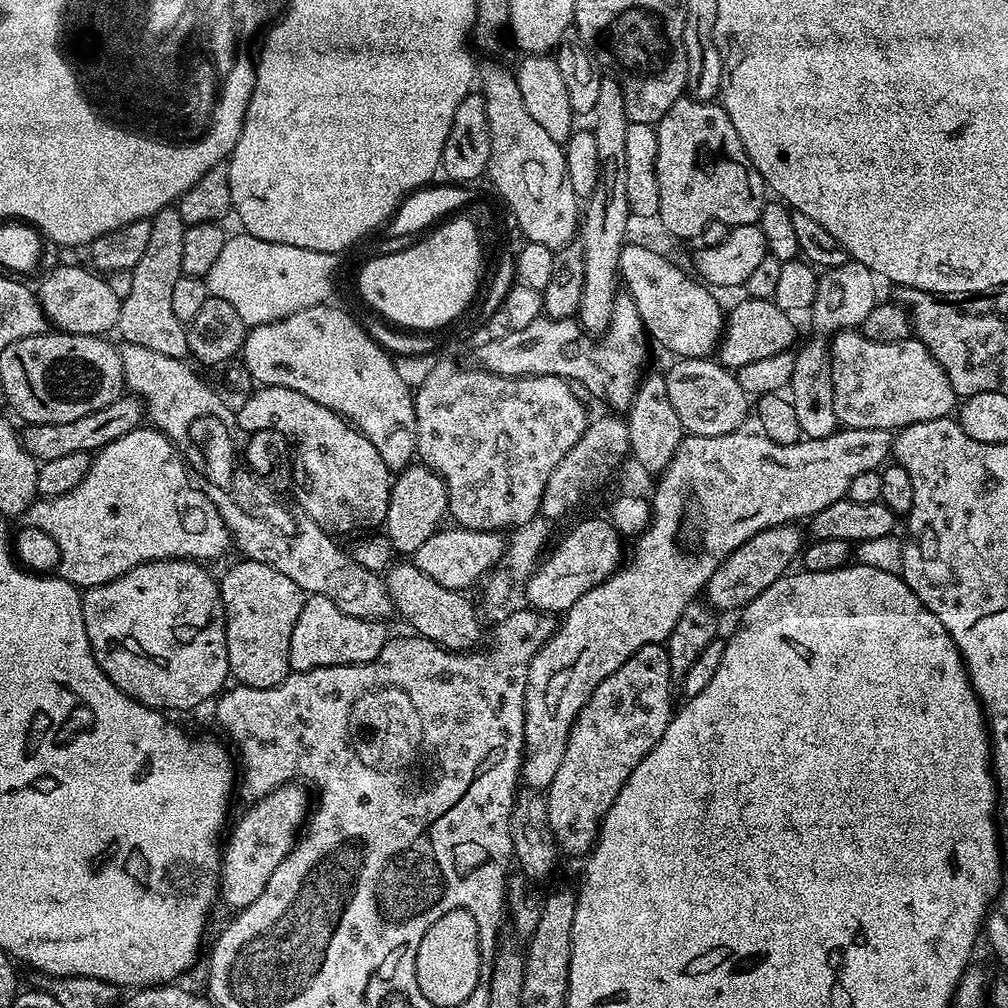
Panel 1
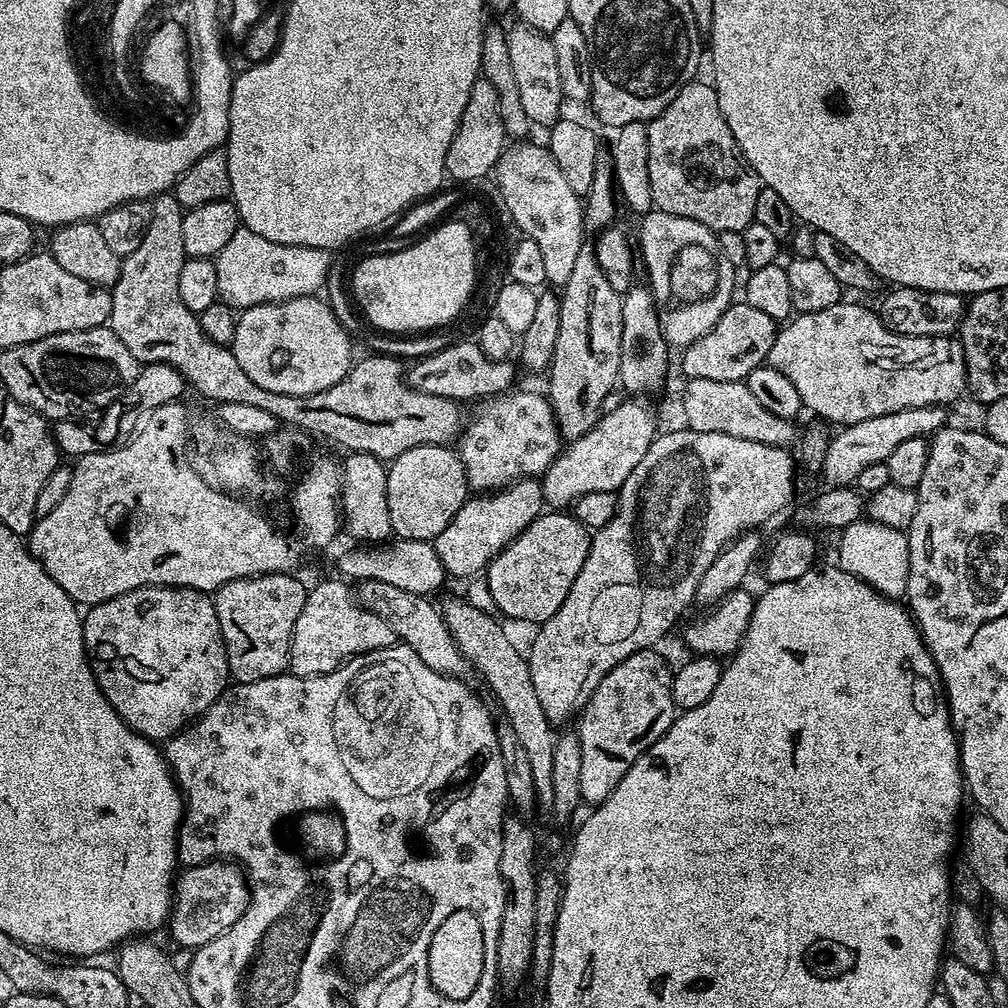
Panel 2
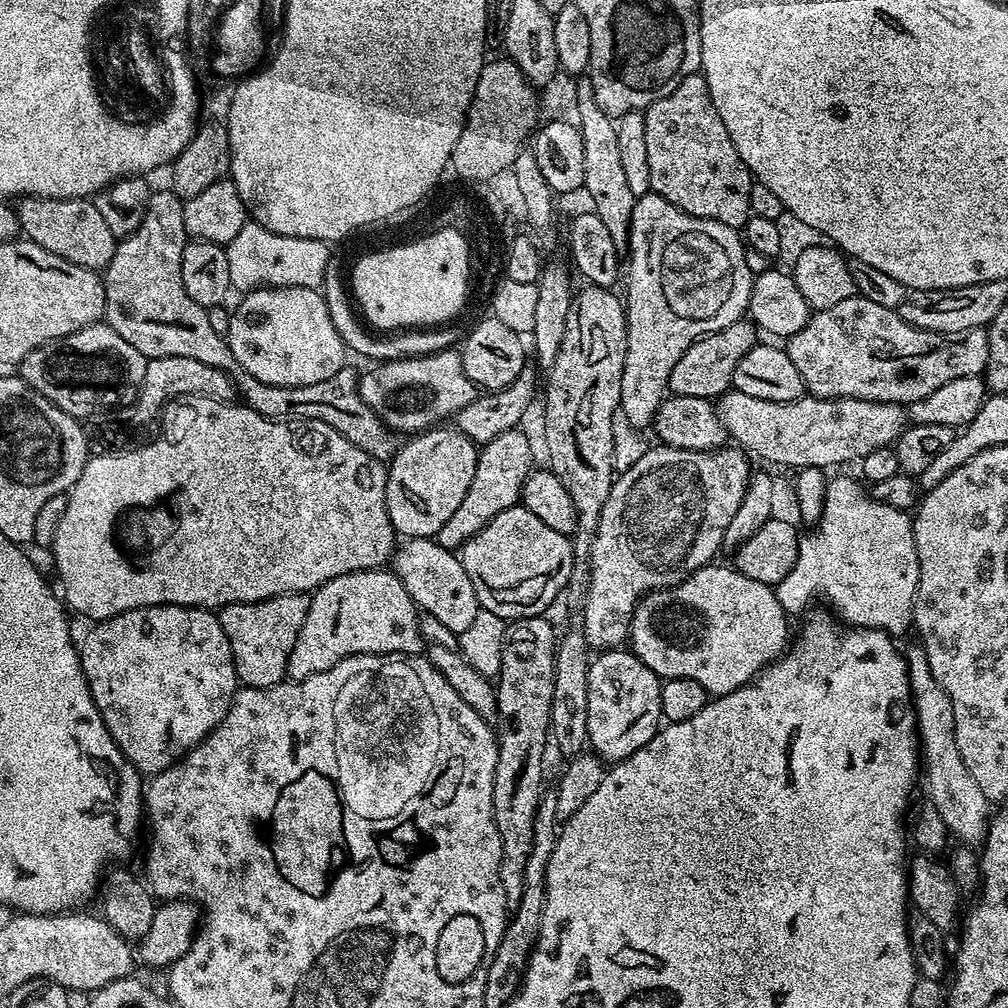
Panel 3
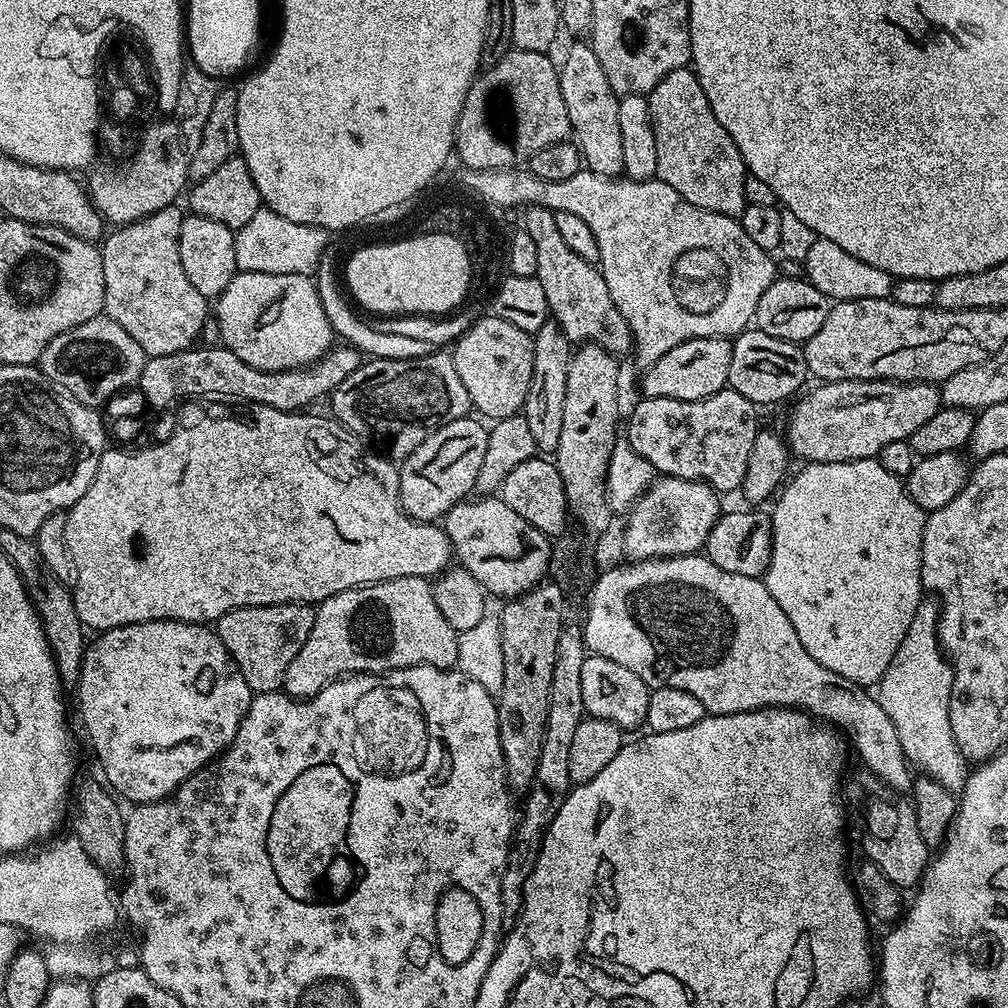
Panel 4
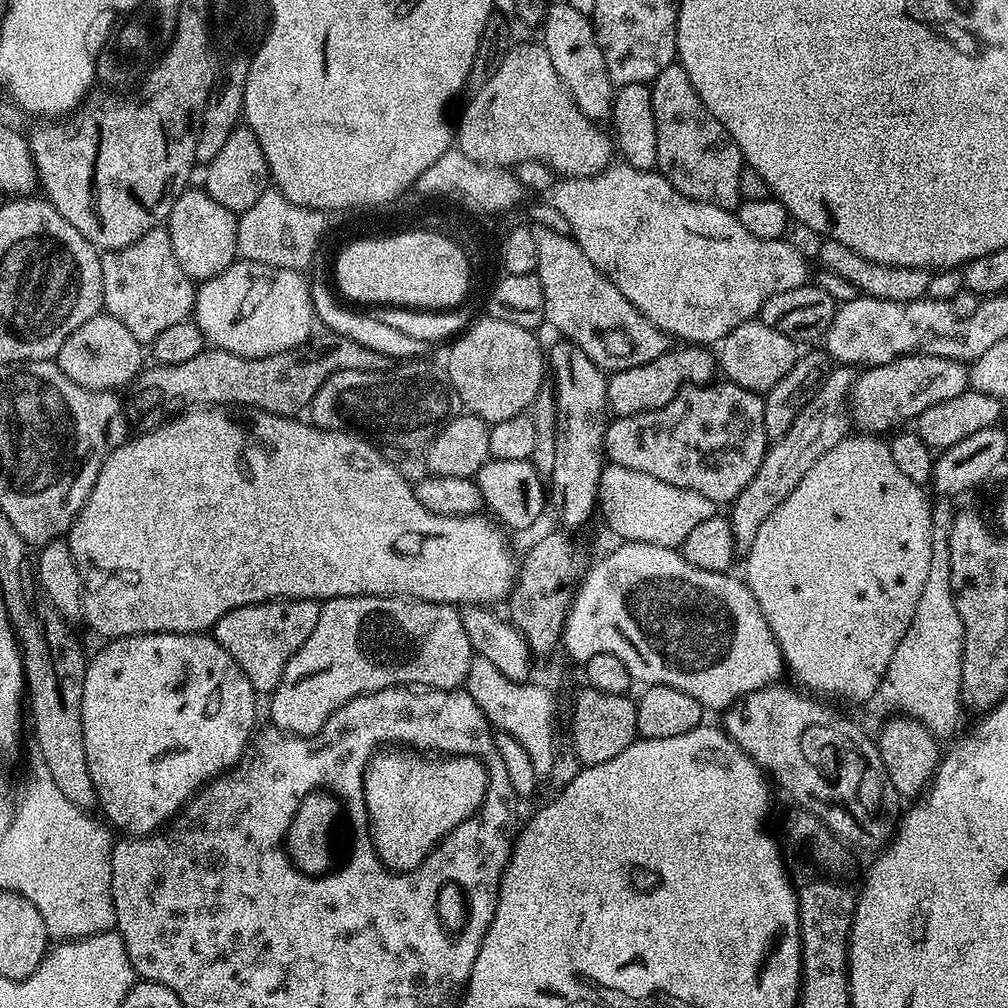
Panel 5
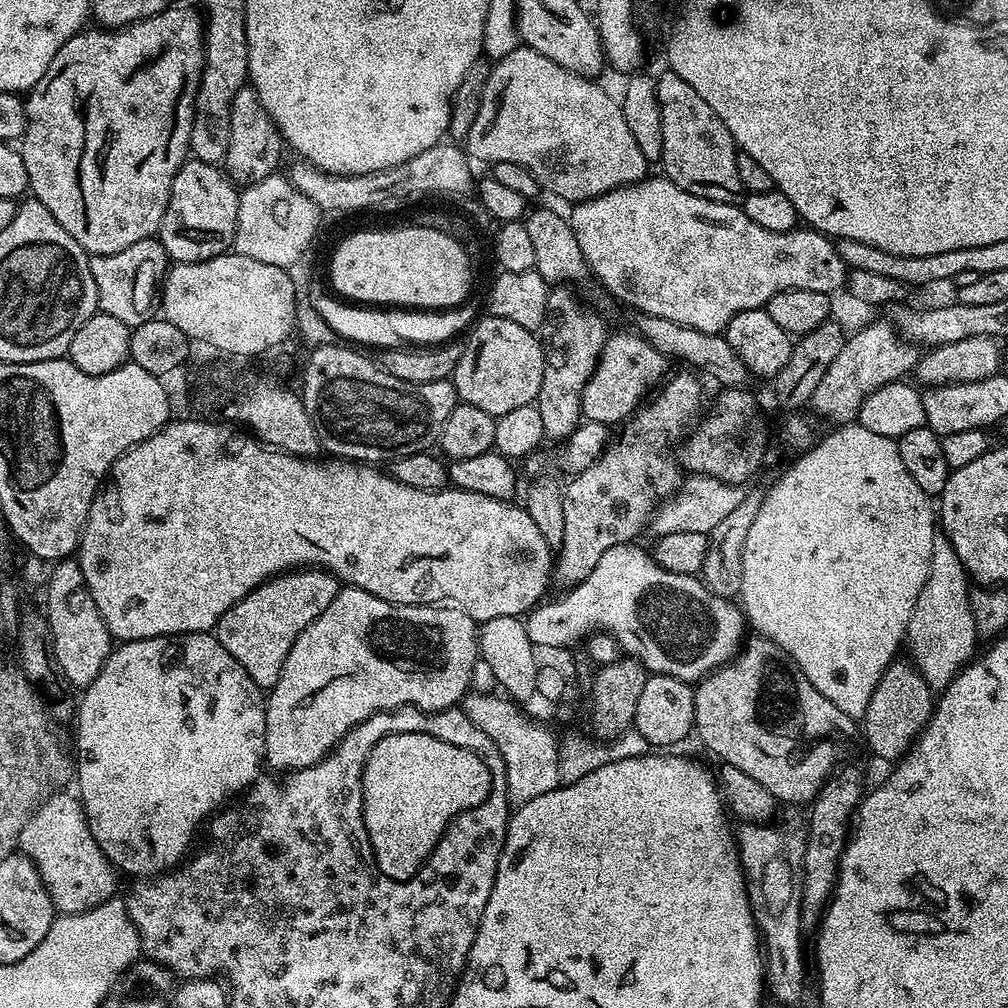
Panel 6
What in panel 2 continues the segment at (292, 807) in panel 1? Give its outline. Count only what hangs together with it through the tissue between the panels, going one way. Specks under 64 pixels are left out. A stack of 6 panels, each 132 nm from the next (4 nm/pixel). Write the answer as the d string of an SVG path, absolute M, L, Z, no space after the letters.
M211 860L193 868L185 867L174 880L167 931L172 931L173 938L187 950L201 948L206 942L214 942L214 938L226 934L226 930L242 918L249 899L248 878L239 864L230 860Z

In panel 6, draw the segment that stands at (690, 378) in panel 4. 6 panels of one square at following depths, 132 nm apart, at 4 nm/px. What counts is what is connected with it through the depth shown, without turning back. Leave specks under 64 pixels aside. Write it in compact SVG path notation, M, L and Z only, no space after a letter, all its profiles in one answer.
M616 332L613 336L611 333L605 339L594 374L590 374L590 380L586 382L580 395L580 410L585 421L593 420L609 426L619 425L640 407L650 390L655 389L665 379L669 371L669 357L654 350L654 346L650 346L650 342L646 342L643 336L632 332Z

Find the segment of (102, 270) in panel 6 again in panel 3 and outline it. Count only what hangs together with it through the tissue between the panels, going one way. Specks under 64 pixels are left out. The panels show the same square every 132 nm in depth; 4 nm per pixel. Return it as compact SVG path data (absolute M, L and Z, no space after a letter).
M171 190L153 191L142 226L117 243L114 258L110 258L110 266L102 273L106 323L143 356L195 358L198 362L206 362L206 366L227 372L236 384L239 399L267 420L326 422L334 426L342 438L366 450L373 460L391 461L398 451L397 433L362 402L358 372L351 366L340 368L338 374L326 378L326 382L314 382L310 386L274 386L258 382L258 378L236 363L227 339L210 326L208 309L198 306L198 302L186 294L186 286L182 286L182 250L189 239L184 225L184 200Z

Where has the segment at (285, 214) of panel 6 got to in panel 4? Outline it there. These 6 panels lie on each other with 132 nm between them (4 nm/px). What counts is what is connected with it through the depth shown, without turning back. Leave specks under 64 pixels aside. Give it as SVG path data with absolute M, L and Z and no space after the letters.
M262 206L258 214L236 232L236 267L241 272L312 276L319 266L323 230L302 222L290 222L290 218L282 218L282 214L274 214L274 210Z

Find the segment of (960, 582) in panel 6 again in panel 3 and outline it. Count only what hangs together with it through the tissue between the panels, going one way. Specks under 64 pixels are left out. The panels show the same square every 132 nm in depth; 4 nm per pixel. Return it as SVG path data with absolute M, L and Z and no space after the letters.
M923 647L907 649L908 681L912 691L912 705L916 710L916 730L918 747L922 753L922 780L928 783L927 803L942 818L949 833L956 836L961 845L980 846L988 836L990 823L990 802L986 794L978 787L978 782L970 778L966 770L966 762L962 762L962 754L958 754L958 742L954 734L954 710L950 706L950 698L942 686L930 674L930 662L926 662Z

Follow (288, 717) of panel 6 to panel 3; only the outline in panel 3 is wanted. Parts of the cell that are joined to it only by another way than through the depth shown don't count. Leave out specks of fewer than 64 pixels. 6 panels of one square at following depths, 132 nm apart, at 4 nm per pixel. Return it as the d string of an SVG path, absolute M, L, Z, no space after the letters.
M378 567L367 568L365 572L342 574L316 589L311 597L310 610L306 610L306 622L302 622L302 630L298 630L294 650L290 650L288 659L288 676L293 681L305 680L319 672L329 672L335 664L351 656L416 654L425 647L426 641L420 635L418 607L403 582L391 570Z

